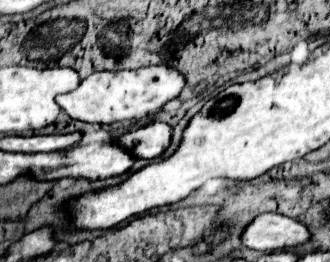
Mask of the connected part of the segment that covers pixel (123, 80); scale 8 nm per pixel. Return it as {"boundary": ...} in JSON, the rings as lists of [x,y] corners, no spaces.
{"boundary":[[[170,64],[144,66],[136,70],[116,70],[116,72],[102,70],[84,78],[76,90],[60,94],[56,102],[74,120],[112,124],[132,118],[144,118],[148,114],[162,110],[166,102],[180,96],[184,86],[186,86],[184,74],[178,68],[172,68]]]}

